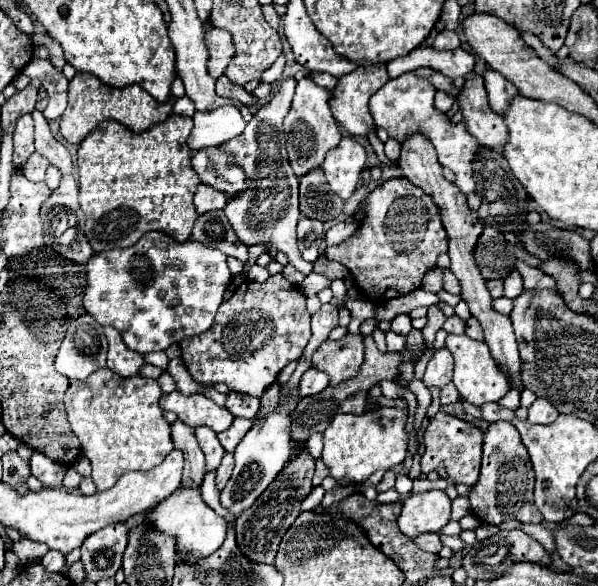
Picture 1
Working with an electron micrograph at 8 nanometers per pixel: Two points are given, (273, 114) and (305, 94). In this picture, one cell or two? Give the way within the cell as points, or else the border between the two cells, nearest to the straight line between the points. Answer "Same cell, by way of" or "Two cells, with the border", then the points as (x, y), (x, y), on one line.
Two cells, with the border (297, 82), (290, 110), (284, 119), (284, 131), (291, 168), (299, 177)

